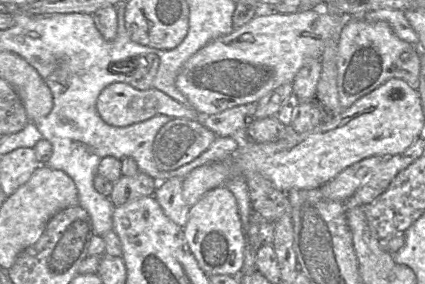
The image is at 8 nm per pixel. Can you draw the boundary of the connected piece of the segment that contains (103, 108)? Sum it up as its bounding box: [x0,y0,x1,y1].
[96,82,198,127]

